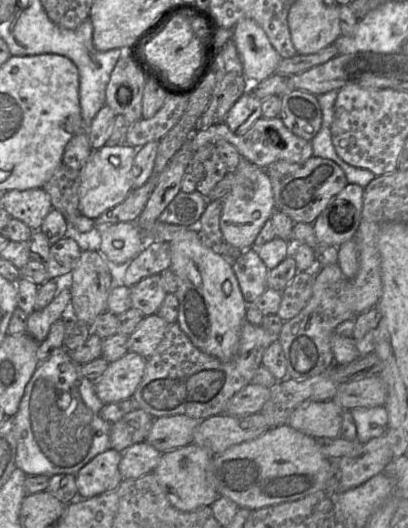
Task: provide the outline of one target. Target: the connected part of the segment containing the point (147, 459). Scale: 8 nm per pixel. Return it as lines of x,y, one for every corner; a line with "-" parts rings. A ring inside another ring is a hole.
146,441
127,448
119,464
122,479
137,479
153,472
162,454

